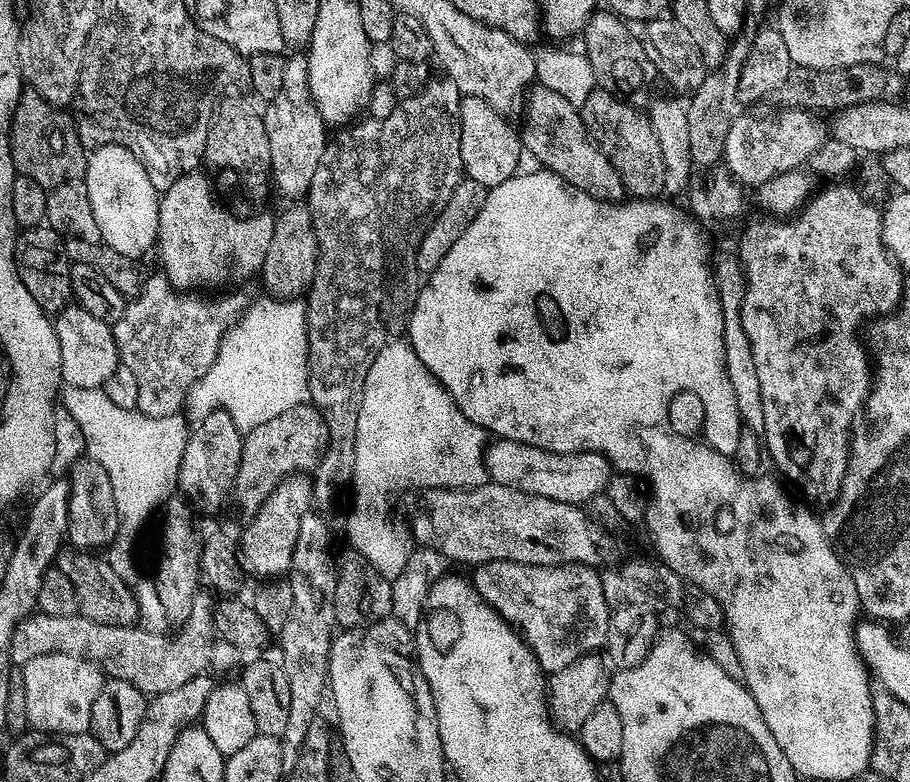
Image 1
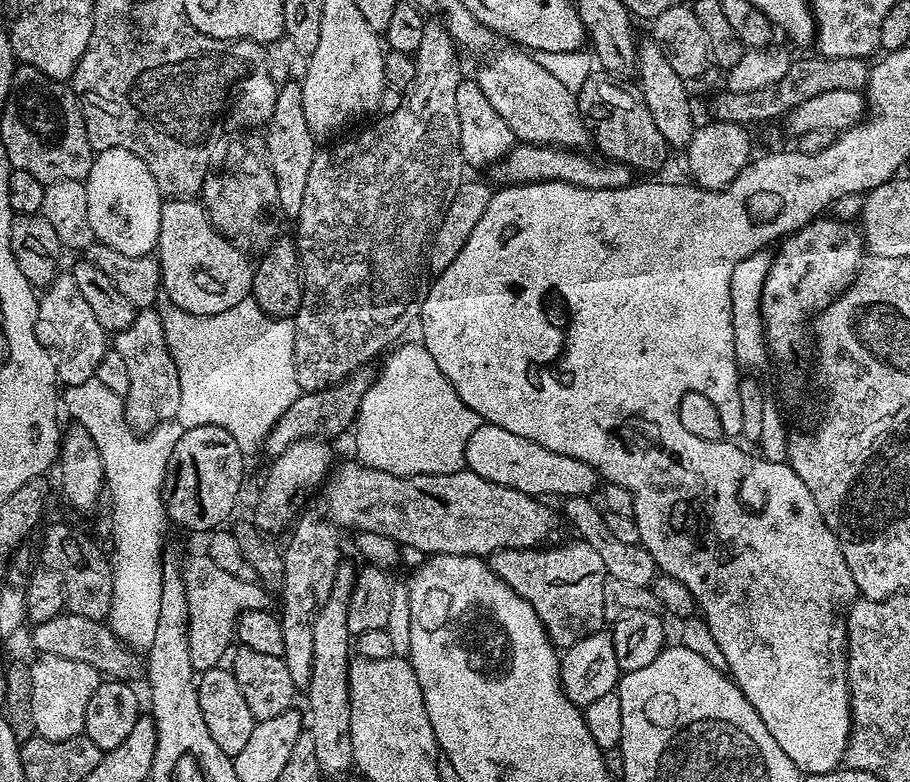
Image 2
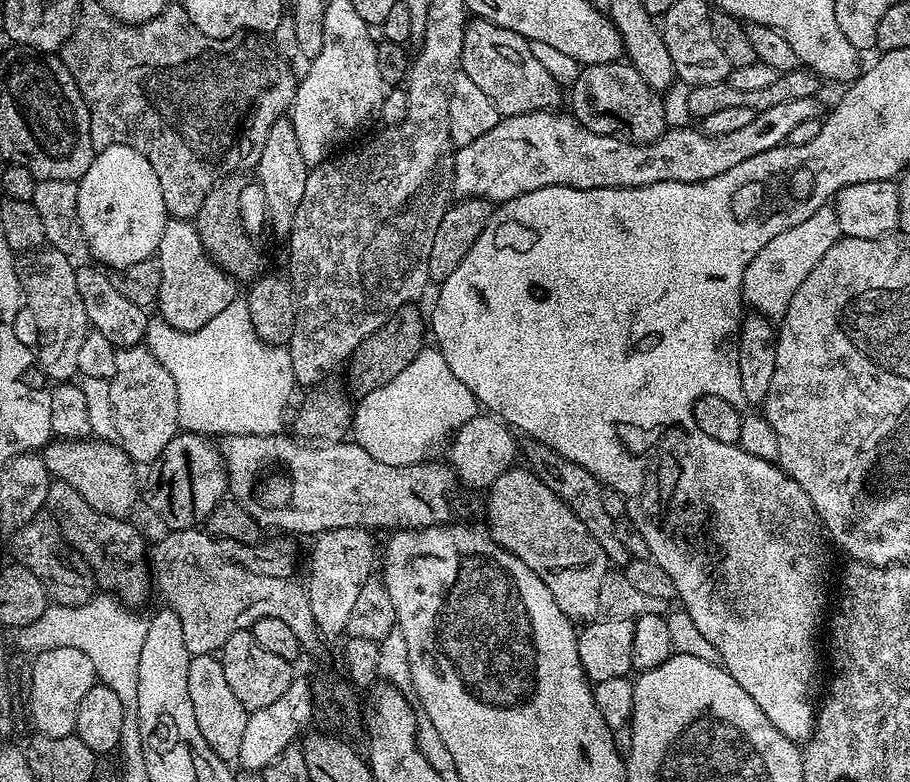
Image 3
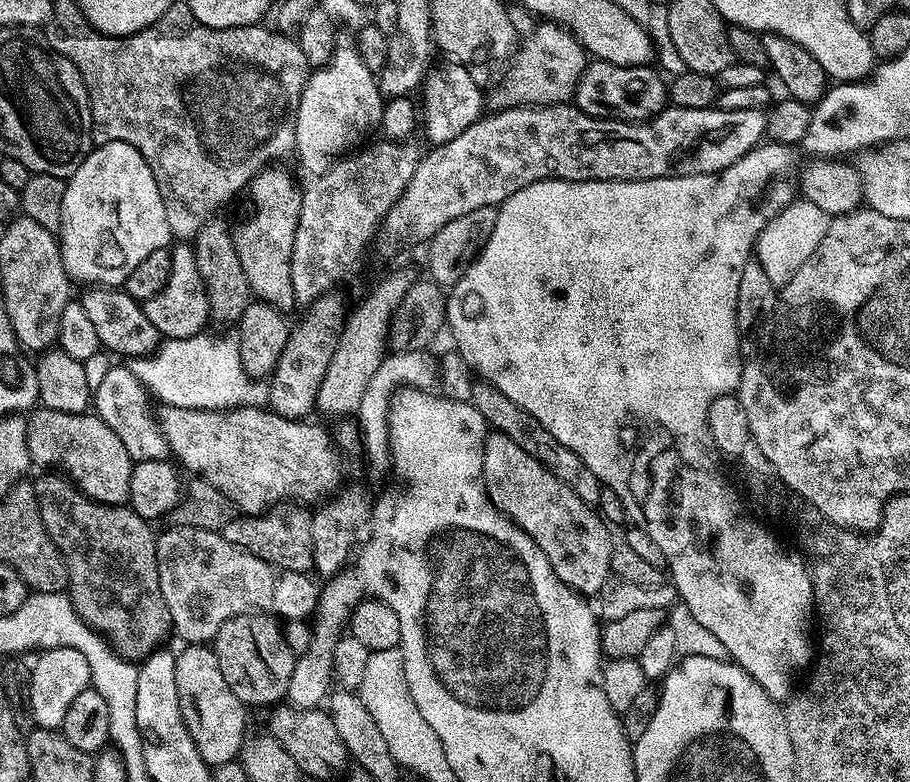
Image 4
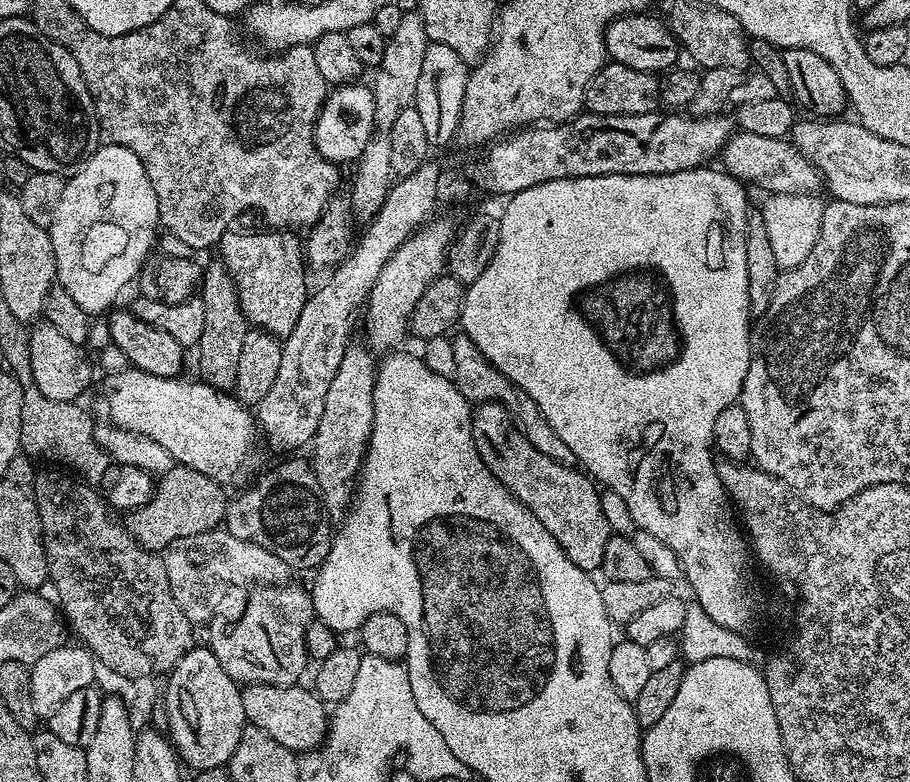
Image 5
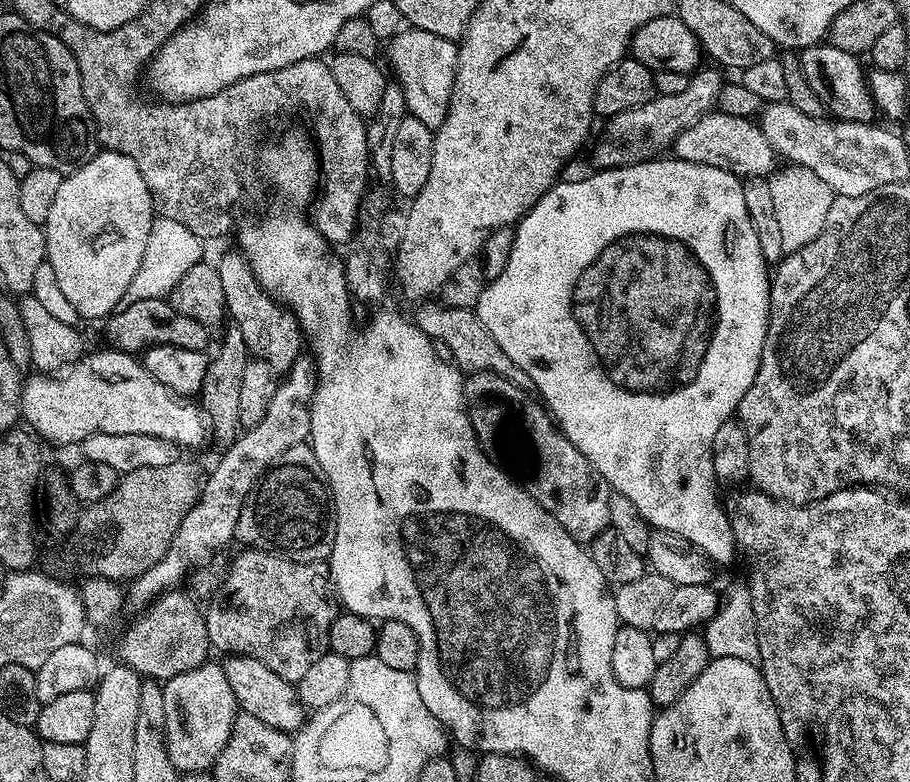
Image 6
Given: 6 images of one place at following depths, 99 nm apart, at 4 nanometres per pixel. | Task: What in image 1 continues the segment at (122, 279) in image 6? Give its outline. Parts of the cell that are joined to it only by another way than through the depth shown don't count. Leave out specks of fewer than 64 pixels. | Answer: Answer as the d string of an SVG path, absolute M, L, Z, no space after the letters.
M107 144L101 148L93 147L88 157L88 165L84 171L82 182L90 194L90 210L94 210L94 222L98 222L101 241L118 254L126 254L133 258L140 255L158 240L158 210L161 193L156 191L154 182L150 182L148 169L144 163L130 150L117 144Z

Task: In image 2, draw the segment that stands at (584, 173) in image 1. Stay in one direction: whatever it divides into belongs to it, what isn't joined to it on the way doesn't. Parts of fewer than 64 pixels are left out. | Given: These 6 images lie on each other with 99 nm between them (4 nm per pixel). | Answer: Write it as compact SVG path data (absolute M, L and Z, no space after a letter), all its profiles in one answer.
M507 46L474 76L476 85L486 94L490 106L498 110L502 122L510 126L513 137L527 144L551 144L573 150L589 143L590 133L580 114L577 93L558 82L550 70L539 65L532 54L516 46Z

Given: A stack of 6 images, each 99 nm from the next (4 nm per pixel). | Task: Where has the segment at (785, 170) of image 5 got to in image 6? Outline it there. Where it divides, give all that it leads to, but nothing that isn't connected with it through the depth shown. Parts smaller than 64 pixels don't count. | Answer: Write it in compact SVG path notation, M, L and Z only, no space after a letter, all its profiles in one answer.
M719 110L707 112L698 122L694 122L694 126L677 134L675 148L675 159L698 162L702 166L718 166L718 170L726 170L741 178L771 177L778 163L776 151L770 146L770 142L766 142L766 134L762 134L755 119Z

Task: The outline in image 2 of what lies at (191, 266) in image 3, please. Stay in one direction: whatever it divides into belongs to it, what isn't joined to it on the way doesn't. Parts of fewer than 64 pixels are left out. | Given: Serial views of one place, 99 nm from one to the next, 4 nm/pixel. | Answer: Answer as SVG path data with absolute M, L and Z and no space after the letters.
M168 198L160 205L160 233L156 243L160 262L160 283L167 303L178 306L189 316L213 316L238 306L238 302L252 295L253 261L243 248L236 247L231 240L225 240L210 222L204 205L196 198Z

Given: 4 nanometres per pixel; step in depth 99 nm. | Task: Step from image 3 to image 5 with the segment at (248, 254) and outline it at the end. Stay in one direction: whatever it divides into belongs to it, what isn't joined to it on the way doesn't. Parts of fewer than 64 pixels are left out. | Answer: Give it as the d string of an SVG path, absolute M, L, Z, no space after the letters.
M215 262L202 272L202 285L198 290L198 299L202 302L206 314L206 326L202 330L202 338L198 345L200 351L200 372L203 383L217 390L232 390L238 378L238 357L242 354L242 346L246 343L249 323L242 310L242 302L238 300L238 290L234 286L234 278L228 273L223 262Z

